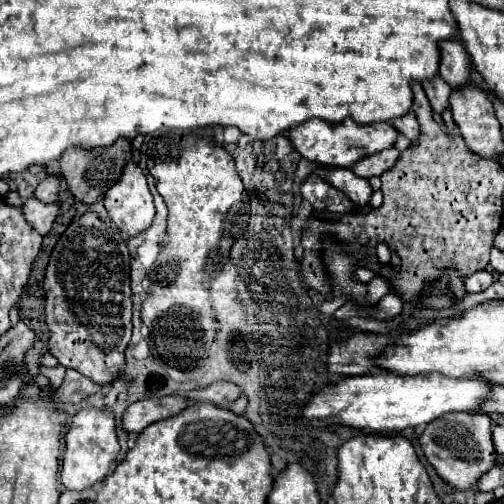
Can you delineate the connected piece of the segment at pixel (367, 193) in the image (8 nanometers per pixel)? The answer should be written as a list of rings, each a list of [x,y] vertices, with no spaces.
[[[322,167],[316,169],[318,175],[328,177],[328,183],[332,183],[334,187],[342,189],[356,205],[368,205],[370,197],[372,197],[372,187],[366,179],[358,177],[352,169],[332,169],[332,171],[324,171]]]

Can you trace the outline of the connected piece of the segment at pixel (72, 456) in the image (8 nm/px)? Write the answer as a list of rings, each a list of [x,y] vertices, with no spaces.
[[[98,407],[82,409],[72,417],[70,429],[64,439],[66,439],[66,451],[62,459],[62,485],[66,489],[82,491],[102,481],[108,475],[110,465],[114,463],[120,451],[120,443],[116,437],[116,419],[110,409],[98,409]]]

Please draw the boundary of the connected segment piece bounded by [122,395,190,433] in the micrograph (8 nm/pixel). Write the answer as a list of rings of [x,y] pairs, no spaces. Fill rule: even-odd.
[[[166,395],[166,397],[158,397],[158,399],[136,401],[124,413],[124,419],[122,419],[124,429],[128,433],[140,433],[156,421],[174,417],[176,413],[186,409],[188,403],[190,401],[186,397],[180,397],[180,395]]]

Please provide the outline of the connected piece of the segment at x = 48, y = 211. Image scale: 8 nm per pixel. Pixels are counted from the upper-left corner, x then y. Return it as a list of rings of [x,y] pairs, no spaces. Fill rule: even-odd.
[[[32,197],[32,199],[26,199],[26,203],[22,205],[22,211],[24,211],[30,227],[34,227],[40,235],[48,235],[48,231],[52,229],[52,223],[58,217],[60,203],[44,203],[44,201]]]

